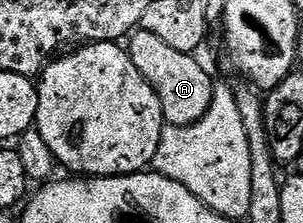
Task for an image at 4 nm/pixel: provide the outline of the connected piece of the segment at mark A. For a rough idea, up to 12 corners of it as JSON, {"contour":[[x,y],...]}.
{"contour":[[142,27],[125,48],[166,124],[209,111],[216,82],[198,56]]}

